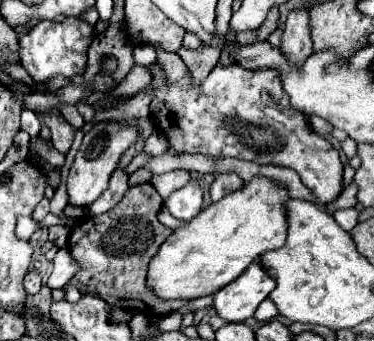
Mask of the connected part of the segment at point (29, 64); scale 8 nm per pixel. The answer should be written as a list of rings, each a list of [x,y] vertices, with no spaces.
[[[61,20],[61,22],[39,22],[27,36],[19,40],[19,54],[21,64],[29,72],[35,82],[43,82],[51,76],[65,76],[71,78],[75,74],[85,72],[87,64],[87,48],[93,40],[93,26],[85,20]]]

